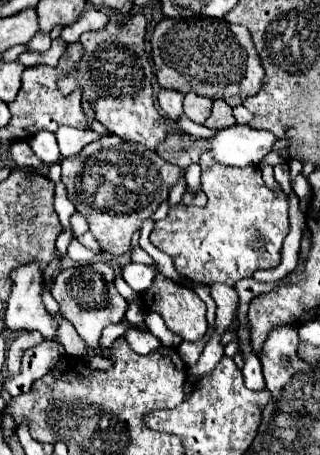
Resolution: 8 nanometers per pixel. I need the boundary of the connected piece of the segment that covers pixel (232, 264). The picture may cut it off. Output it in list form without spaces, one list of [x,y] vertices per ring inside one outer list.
[[[202,153],[202,191],[208,201],[204,207],[188,207],[178,203],[170,207],[168,217],[158,221],[154,231],[150,233],[150,241],[160,251],[174,257],[176,269],[180,275],[188,277],[194,283],[226,283],[234,285],[240,279],[252,277],[258,269],[272,269],[280,263],[282,241],[288,235],[288,197],[284,193],[276,193],[266,187],[258,167],[222,167],[222,163],[214,163],[214,155]]]

